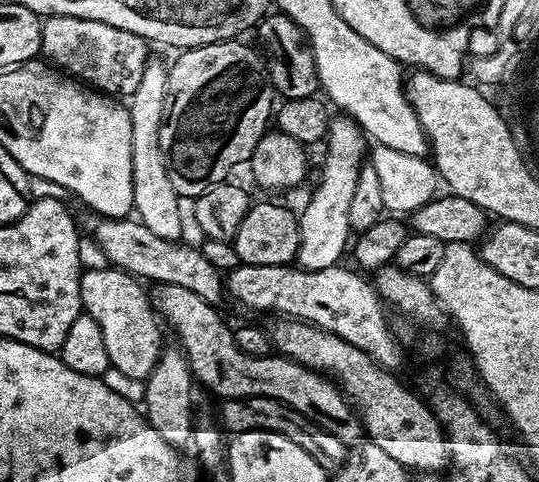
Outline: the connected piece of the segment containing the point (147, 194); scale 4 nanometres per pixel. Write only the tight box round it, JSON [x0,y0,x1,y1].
[126,60,184,243]

